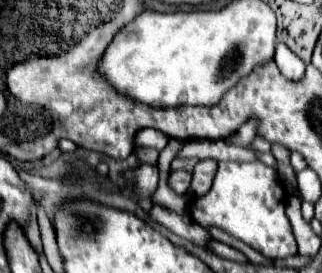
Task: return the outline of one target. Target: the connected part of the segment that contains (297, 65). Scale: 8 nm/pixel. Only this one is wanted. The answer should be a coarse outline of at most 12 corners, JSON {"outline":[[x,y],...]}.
{"outline":[[278,43],[274,61],[290,79],[304,77],[304,61]]}

